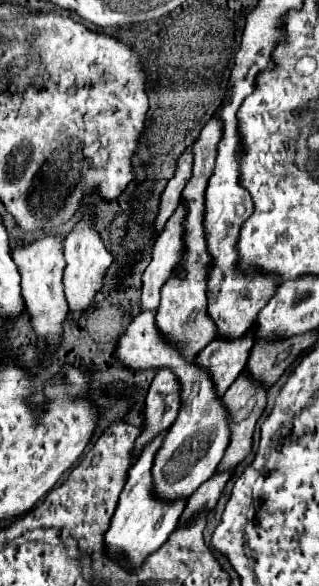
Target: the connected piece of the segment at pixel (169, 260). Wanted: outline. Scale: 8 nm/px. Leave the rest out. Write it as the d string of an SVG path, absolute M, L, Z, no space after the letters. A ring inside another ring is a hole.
M179 206L153 244L151 262L141 278L141 310L157 310L161 286L183 258L183 216L185 208Z

